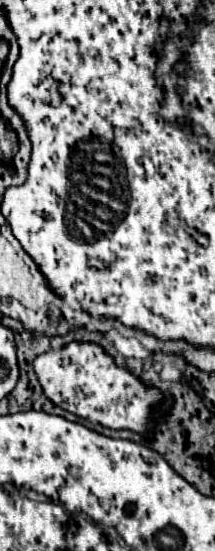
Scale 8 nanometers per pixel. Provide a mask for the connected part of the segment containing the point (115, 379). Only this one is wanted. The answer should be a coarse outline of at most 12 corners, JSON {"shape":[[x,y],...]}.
{"shape":[[96,344],[40,354],[34,372],[62,410],[146,432],[164,394]]}

